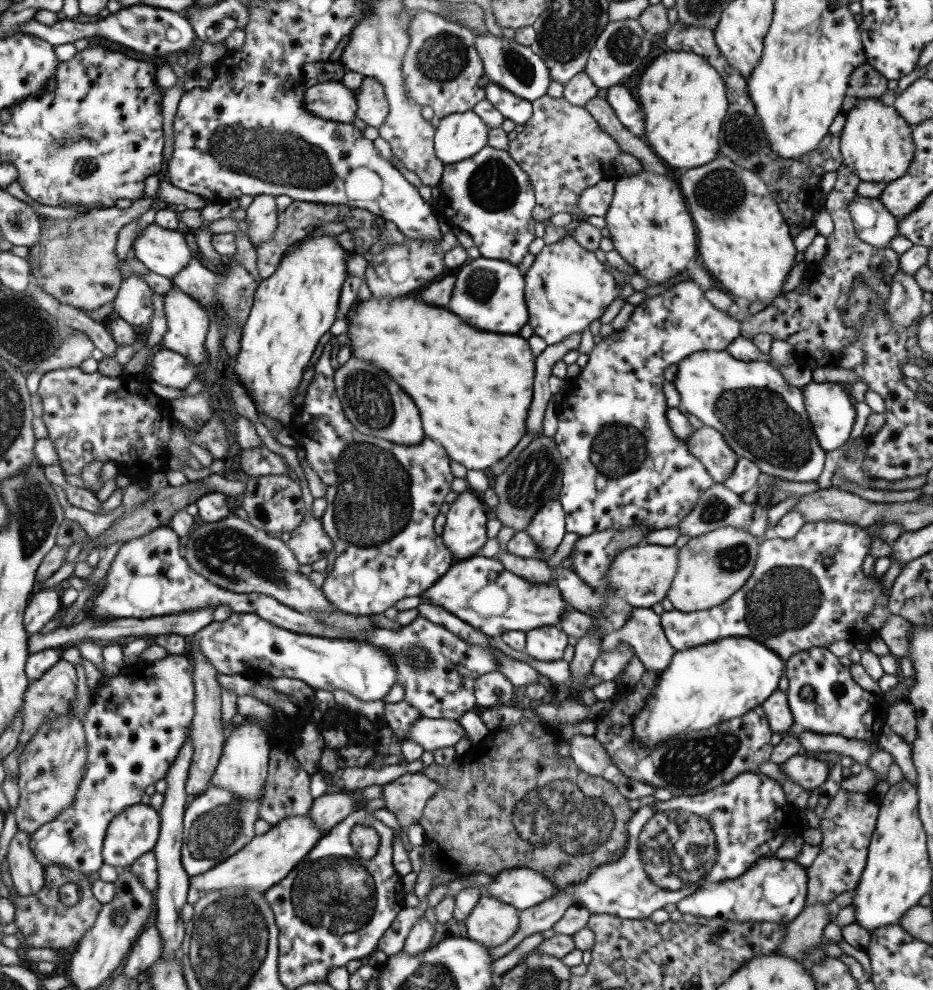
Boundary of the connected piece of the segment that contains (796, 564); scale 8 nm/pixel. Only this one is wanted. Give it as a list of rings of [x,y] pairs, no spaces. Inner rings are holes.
[[[837,521],[806,523],[799,532],[797,532],[797,535],[793,536],[793,539],[779,539],[769,535],[764,542],[761,542],[759,548],[757,548],[757,560],[755,560],[755,566],[753,566],[751,576],[749,576],[748,580],[745,580],[745,584],[728,600],[725,600],[725,602],[719,604],[717,607],[709,608],[707,611],[678,612],[673,609],[659,615],[663,633],[665,633],[666,644],[675,651],[681,651],[712,643],[713,641],[724,639],[725,637],[747,637],[756,640],[757,643],[764,644],[765,647],[769,647],[773,652],[776,652],[783,661],[787,661],[789,657],[793,656],[793,653],[813,647],[823,647],[826,649],[829,644],[836,640],[845,640],[851,642],[851,644],[863,643],[865,640],[870,640],[880,633],[881,627],[887,620],[889,612],[886,608],[887,600],[880,594],[882,589],[880,579],[885,575],[875,578],[873,574],[871,574],[871,576],[865,576],[862,573],[861,565],[863,558],[865,558],[865,555],[868,553],[869,545],[870,537],[867,536],[865,529],[853,524],[843,524]],[[823,558],[829,558],[831,564],[823,564]]]

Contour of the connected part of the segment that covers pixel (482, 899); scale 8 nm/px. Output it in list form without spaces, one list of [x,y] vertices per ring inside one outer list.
[[[480,896],[464,924],[469,940],[491,949],[517,932],[518,910],[493,897]]]

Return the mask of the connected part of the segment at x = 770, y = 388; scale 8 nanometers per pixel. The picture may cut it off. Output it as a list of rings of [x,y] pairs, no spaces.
[[[725,350],[699,351],[687,355],[676,363],[677,371],[671,381],[679,394],[679,408],[690,412],[702,424],[715,428],[733,452],[757,466],[761,473],[779,479],[809,483],[819,477],[824,450],[817,444],[807,412],[803,406],[801,388],[785,383],[778,370],[767,359],[743,362],[735,360]]]

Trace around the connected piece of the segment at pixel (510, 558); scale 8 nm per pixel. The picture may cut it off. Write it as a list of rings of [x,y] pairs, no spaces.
[[[503,551],[497,559],[505,570],[531,583],[549,583],[553,579],[553,572],[549,570],[545,561],[539,558],[520,557],[509,551]]]

